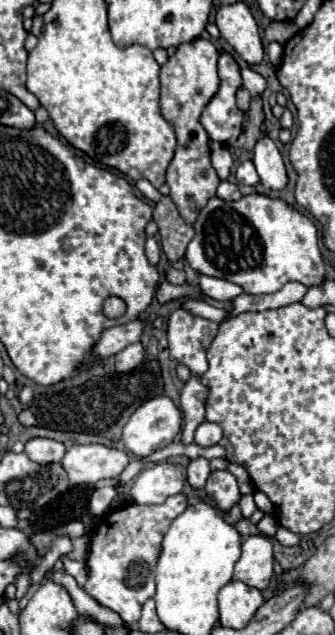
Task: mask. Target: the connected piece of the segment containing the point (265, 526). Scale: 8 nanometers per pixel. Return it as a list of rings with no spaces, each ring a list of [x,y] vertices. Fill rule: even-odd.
[[[265,515],[265,517],[257,523],[257,527],[259,527],[259,531],[261,531],[263,535],[273,537],[275,531],[277,531],[277,519],[275,519],[275,515]]]

